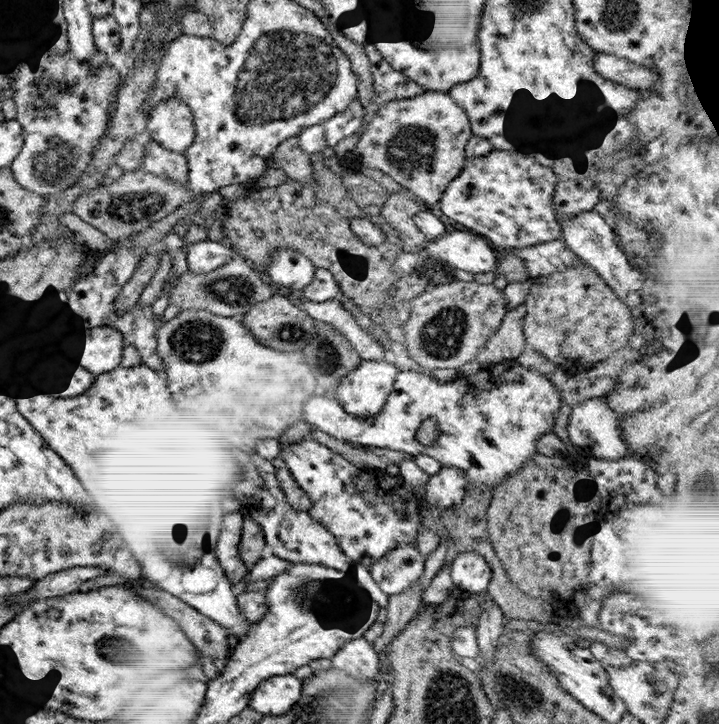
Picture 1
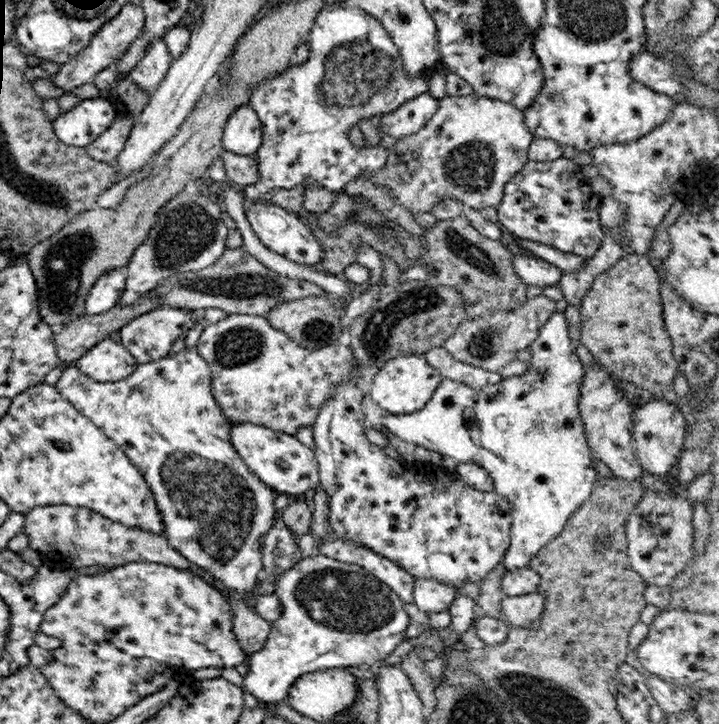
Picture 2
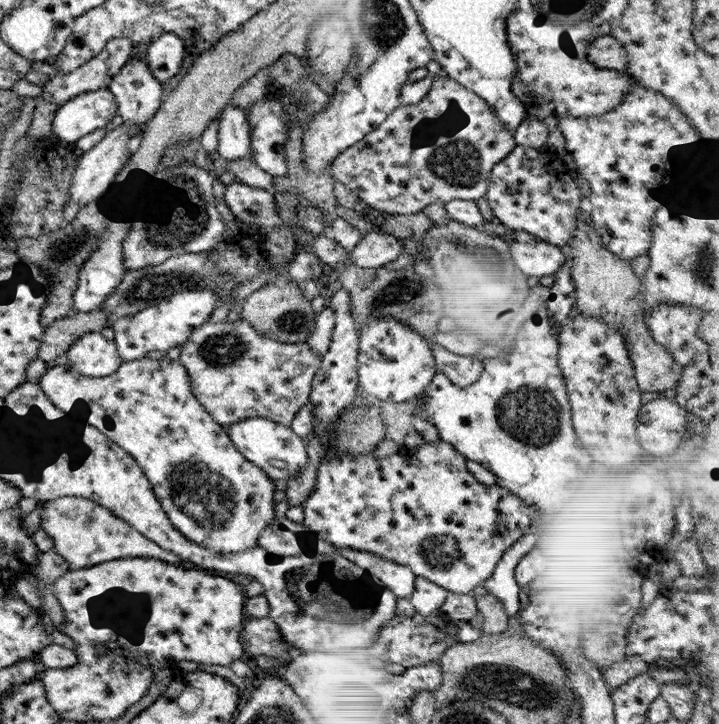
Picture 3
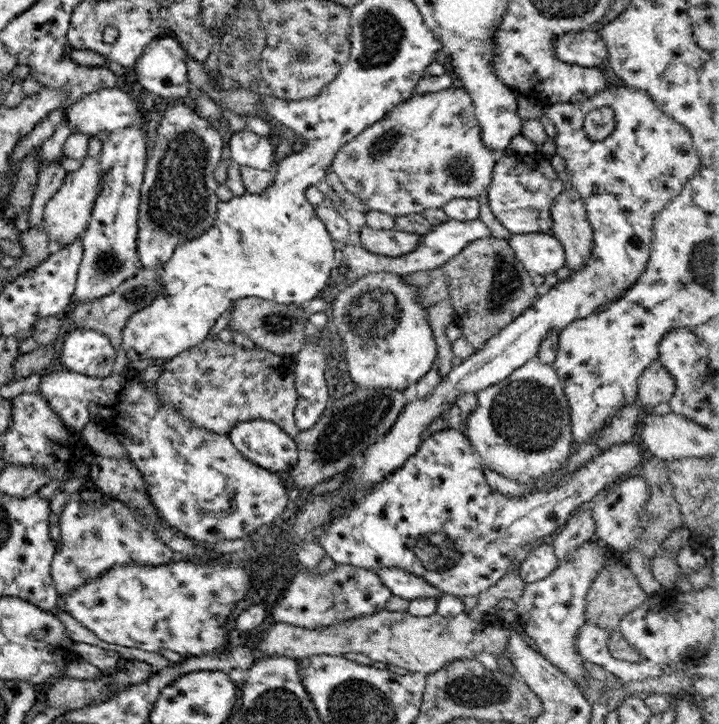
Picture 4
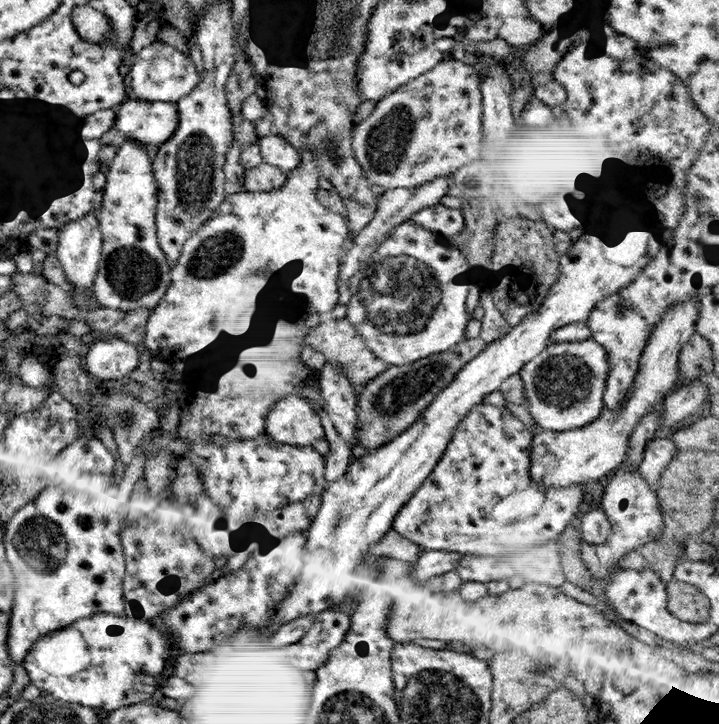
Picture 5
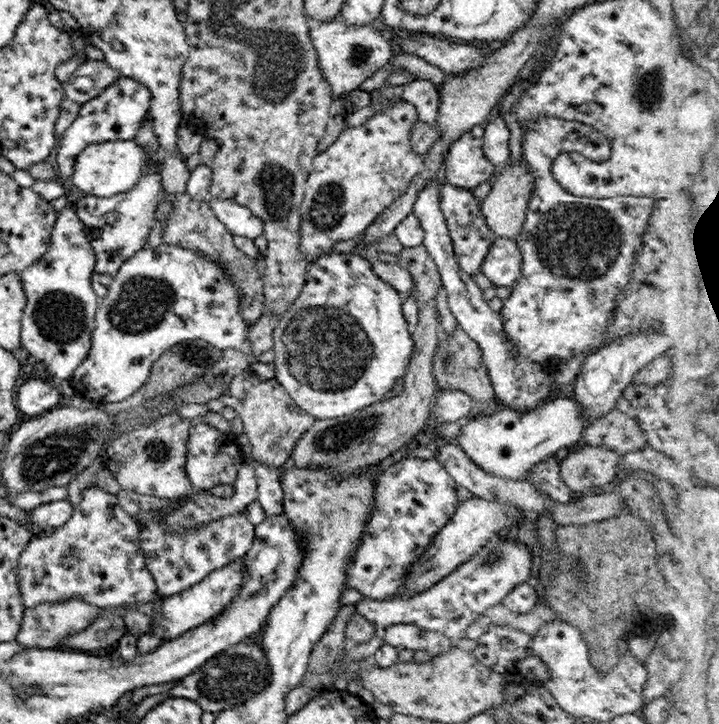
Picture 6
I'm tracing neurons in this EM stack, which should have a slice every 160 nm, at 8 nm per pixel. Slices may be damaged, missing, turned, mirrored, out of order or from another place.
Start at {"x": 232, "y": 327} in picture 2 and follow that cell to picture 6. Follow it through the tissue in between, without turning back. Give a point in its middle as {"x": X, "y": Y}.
{"x": 150, "y": 460}

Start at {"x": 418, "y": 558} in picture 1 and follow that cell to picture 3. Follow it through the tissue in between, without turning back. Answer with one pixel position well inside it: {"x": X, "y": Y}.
{"x": 428, "y": 597}

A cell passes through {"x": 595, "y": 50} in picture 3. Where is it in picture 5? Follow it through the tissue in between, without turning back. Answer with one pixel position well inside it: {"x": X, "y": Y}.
{"x": 550, "y": 7}

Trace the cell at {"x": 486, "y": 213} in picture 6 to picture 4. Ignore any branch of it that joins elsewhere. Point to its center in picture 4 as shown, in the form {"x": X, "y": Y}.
{"x": 570, "y": 226}

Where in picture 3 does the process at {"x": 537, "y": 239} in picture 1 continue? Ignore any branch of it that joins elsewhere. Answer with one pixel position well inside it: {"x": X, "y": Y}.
{"x": 531, "y": 191}

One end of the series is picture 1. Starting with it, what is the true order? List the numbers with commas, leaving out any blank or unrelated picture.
1, 2, 3, 4, 5, 6

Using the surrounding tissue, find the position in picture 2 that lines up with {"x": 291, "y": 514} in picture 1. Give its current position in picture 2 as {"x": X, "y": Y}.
{"x": 335, "y": 512}

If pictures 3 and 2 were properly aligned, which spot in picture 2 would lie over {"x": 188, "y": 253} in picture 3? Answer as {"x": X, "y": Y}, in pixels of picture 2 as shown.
{"x": 199, "y": 260}

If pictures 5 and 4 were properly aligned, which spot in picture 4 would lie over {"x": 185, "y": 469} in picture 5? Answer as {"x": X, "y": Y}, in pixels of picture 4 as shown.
{"x": 143, "y": 467}

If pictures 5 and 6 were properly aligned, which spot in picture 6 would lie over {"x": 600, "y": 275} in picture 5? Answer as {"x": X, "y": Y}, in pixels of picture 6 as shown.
{"x": 533, "y": 340}

